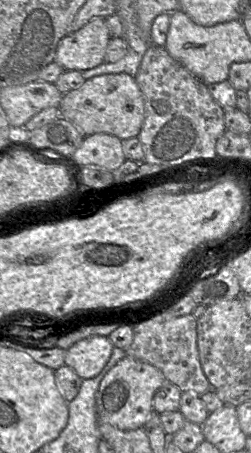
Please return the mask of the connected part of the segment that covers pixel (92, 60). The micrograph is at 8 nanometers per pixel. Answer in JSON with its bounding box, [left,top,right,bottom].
[54,18,111,71]

